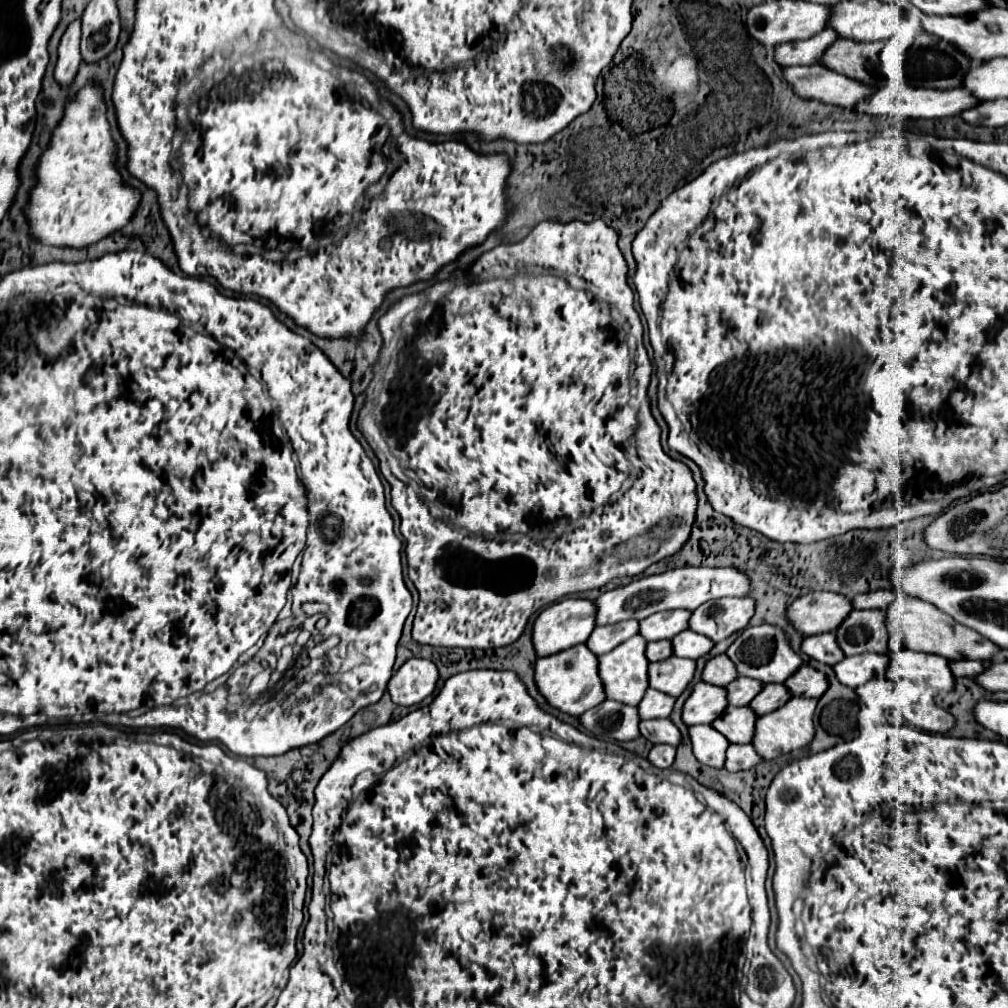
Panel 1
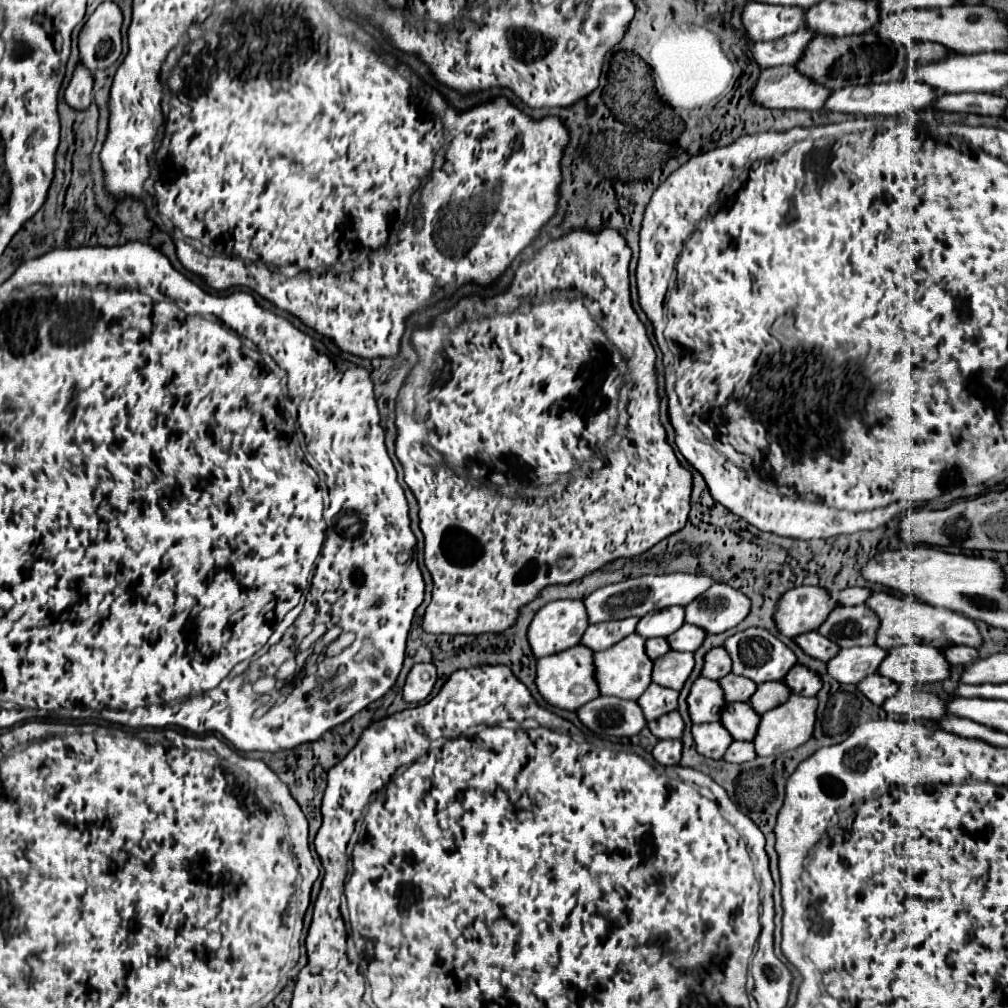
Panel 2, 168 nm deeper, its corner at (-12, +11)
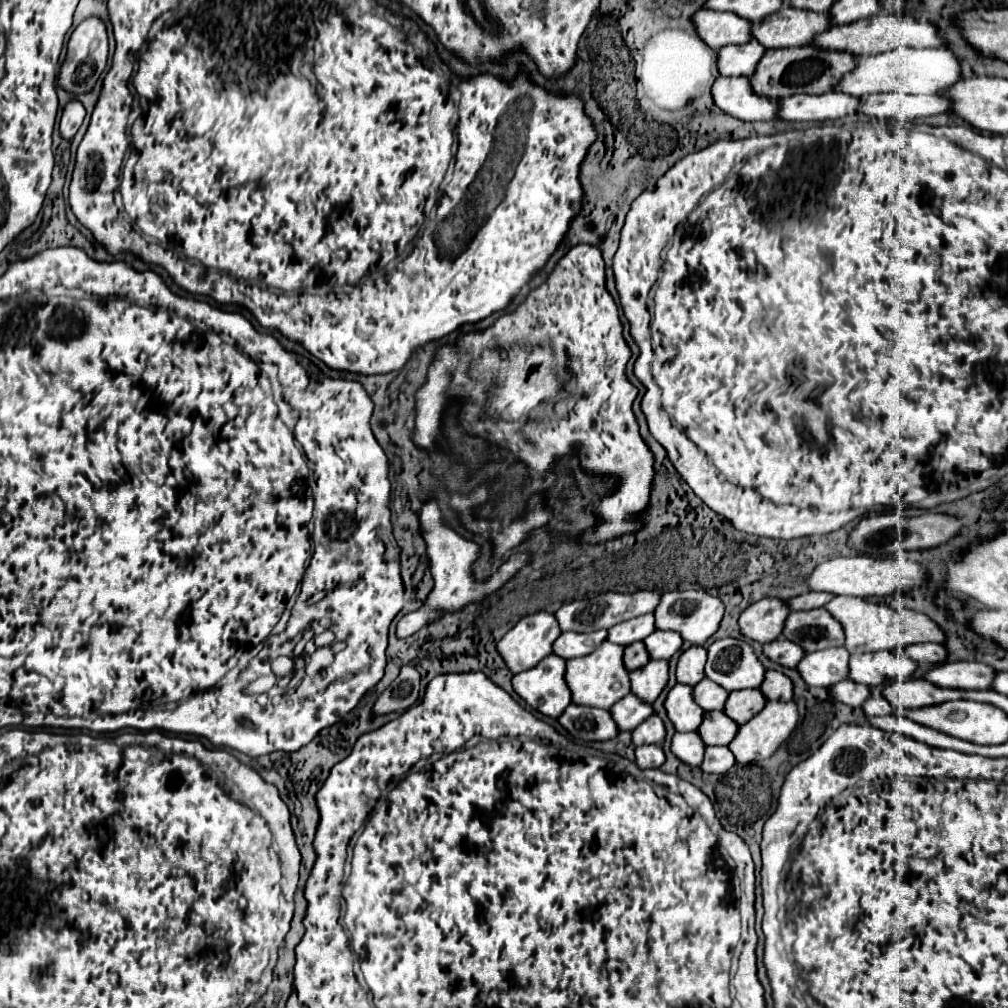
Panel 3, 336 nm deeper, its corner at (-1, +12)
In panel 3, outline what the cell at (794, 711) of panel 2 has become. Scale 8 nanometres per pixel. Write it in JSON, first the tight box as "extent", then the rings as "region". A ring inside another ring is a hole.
{"extent":[728,701,798,765],"region":[[[768,701],[762,713],[758,713],[758,717],[752,717],[746,725],[740,725],[738,735],[734,737],[734,741],[728,747],[734,753],[736,761],[742,765],[750,761],[758,761],[758,759],[766,759],[778,749],[778,745],[782,745],[782,741],[786,741],[786,737],[790,737],[796,725],[798,725],[798,707],[794,705],[794,701],[790,703]]]}

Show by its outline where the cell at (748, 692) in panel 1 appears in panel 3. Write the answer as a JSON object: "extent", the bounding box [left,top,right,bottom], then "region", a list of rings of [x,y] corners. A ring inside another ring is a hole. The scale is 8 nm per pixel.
{"extent":[694,679,728,711],"region":[[[702,679],[698,685],[694,685],[694,699],[698,701],[698,705],[702,705],[704,711],[716,711],[716,709],[724,709],[728,691],[722,689],[720,685],[714,685],[712,681]]]}

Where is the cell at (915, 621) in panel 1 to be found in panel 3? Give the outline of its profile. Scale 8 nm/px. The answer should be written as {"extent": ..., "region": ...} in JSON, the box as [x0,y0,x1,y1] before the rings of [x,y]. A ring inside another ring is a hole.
{"extent":[826,597,946,653],"region":[[[834,597],[826,607],[844,627],[846,649],[850,653],[868,653],[882,649],[902,649],[914,643],[946,643],[946,633],[924,613],[912,609],[892,609],[888,605],[872,603],[860,597]]]}

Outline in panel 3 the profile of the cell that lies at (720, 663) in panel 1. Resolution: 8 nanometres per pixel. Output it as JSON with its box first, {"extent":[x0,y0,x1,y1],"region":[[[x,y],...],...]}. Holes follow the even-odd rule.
{"extent":[676,647,706,685],"region":[[[690,647],[680,655],[676,679],[684,685],[696,685],[704,679],[702,665],[706,665],[706,649],[704,647]]]}

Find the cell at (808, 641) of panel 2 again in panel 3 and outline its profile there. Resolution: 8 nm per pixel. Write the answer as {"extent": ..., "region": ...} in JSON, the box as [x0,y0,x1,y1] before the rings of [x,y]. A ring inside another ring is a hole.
{"extent":[764,639,806,667],"region":[[[776,639],[764,645],[764,655],[768,655],[770,659],[778,661],[784,667],[796,667],[806,655],[806,651],[800,645],[794,645],[794,641]]]}

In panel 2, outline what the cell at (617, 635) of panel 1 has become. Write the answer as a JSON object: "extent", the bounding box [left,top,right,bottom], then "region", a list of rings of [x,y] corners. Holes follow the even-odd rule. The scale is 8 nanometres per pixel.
{"extent":[581,618,639,652],"region":[[[625,618],[621,622],[601,622],[601,624],[593,624],[585,630],[583,638],[581,638],[581,646],[587,646],[593,652],[599,650],[607,650],[609,646],[617,644],[619,640],[623,640],[625,636],[635,632],[639,618]]]}

